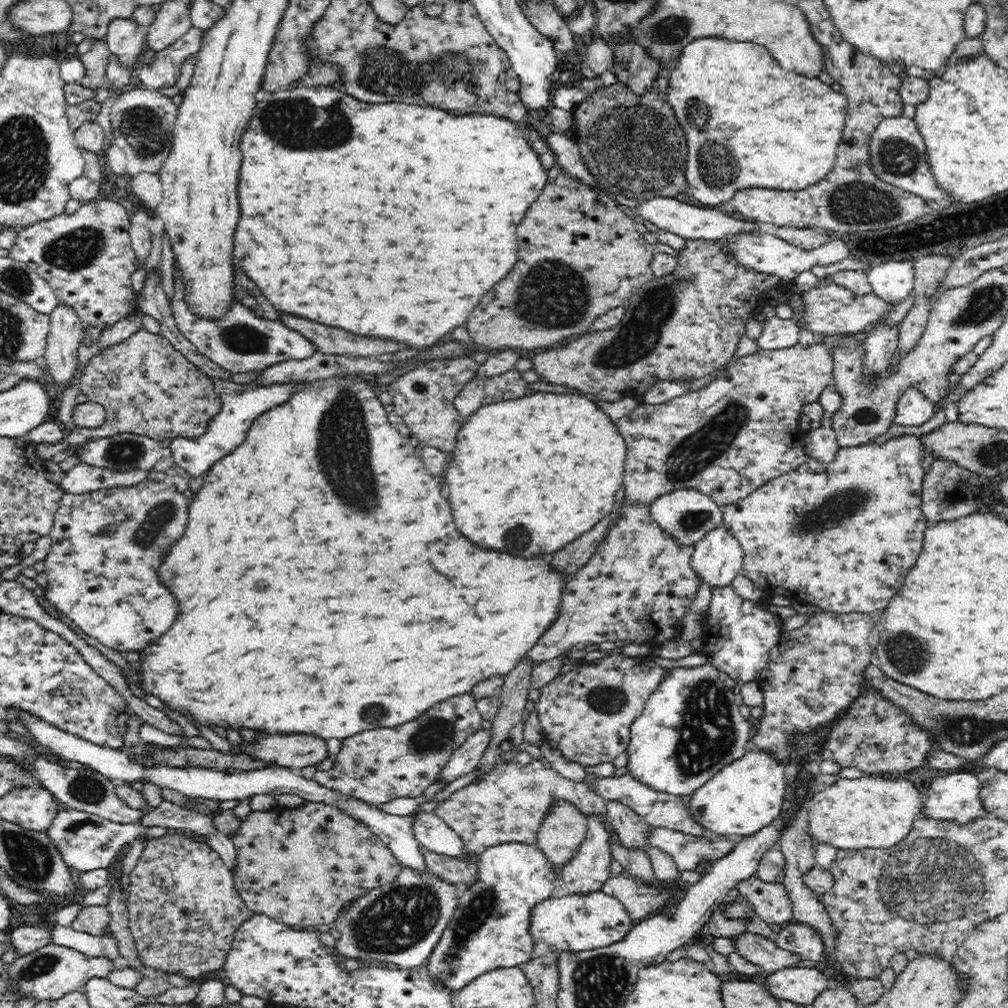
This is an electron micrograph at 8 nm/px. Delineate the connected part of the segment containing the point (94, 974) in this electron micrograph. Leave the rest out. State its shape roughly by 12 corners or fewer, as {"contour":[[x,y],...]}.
{"contour":[[48,944],[7,966],[21,998],[54,1000],[107,978],[112,957]]}

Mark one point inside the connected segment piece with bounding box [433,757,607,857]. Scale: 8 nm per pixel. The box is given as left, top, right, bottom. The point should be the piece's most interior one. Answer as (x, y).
(508, 805)

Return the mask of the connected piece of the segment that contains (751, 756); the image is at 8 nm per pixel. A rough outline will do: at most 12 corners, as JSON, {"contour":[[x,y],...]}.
{"contour":[[744,753],[689,796],[694,820],[738,839],[786,804],[785,765]]}

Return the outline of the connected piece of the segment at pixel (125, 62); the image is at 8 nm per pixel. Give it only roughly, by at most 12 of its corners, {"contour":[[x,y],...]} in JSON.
{"contour":[[109,24],[104,42],[124,67],[146,59],[147,27]]}

